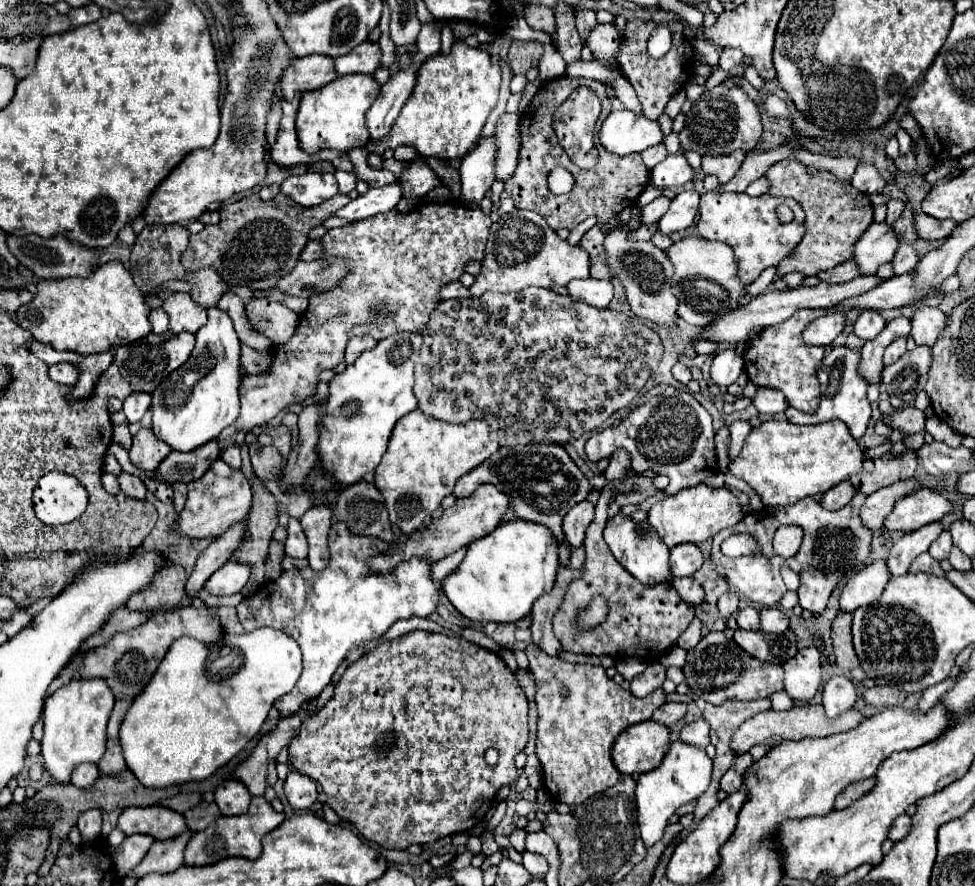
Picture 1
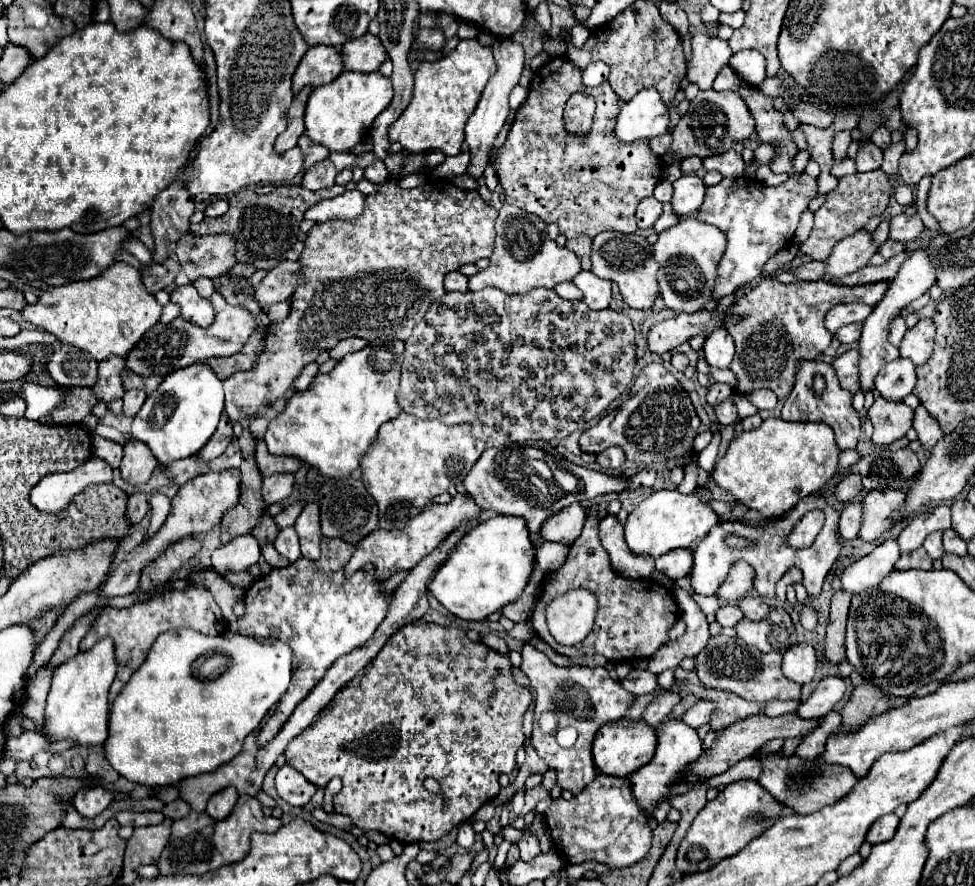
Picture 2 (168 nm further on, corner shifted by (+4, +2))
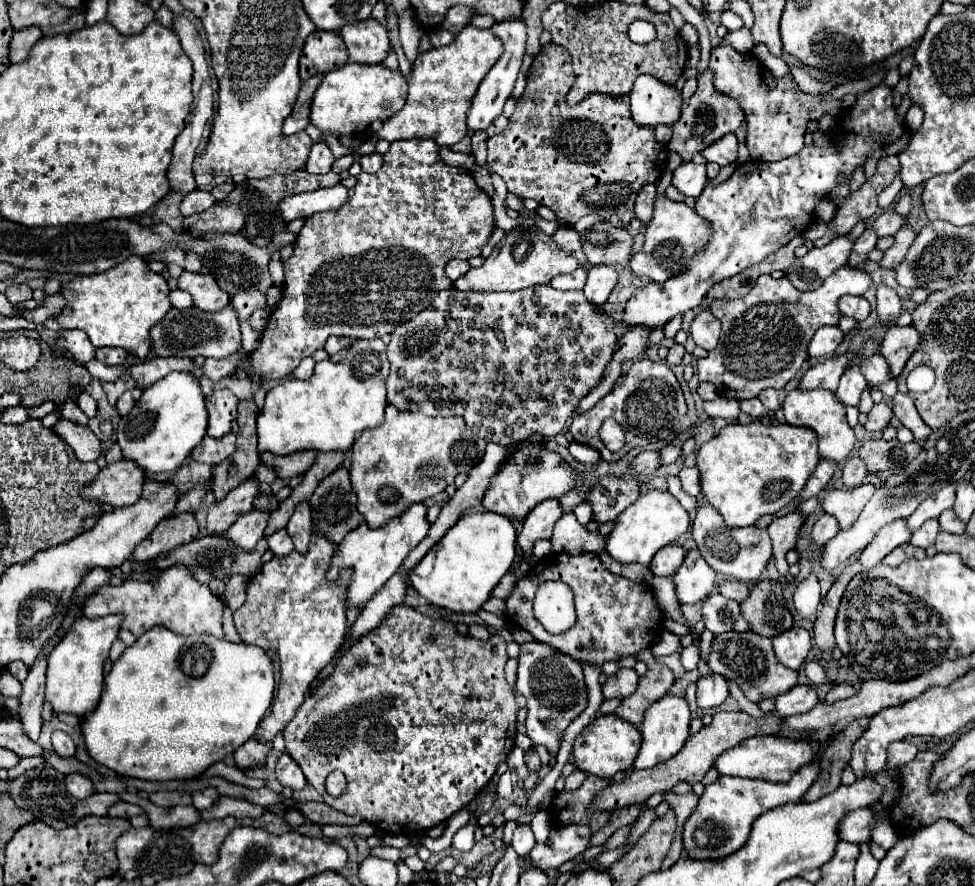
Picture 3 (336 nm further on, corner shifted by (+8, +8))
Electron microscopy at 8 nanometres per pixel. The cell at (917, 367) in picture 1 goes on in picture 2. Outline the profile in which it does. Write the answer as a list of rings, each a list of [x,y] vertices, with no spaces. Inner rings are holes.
[[[897,358],[889,364],[885,364],[875,378],[875,388],[881,392],[883,398],[899,402],[903,396],[911,394],[911,390],[917,384],[915,376],[915,364],[907,358]]]

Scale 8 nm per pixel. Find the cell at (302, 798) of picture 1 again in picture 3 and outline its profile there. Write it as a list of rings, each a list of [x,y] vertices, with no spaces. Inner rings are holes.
[[[283,754],[279,758],[277,768],[275,768],[275,776],[281,782],[281,786],[291,788],[291,790],[303,790],[307,786],[307,780],[305,780],[301,768],[297,766],[295,760],[289,758],[289,754]]]

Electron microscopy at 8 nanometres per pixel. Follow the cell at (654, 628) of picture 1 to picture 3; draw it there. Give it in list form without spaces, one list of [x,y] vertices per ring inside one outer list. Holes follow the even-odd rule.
[[[551,554],[537,562],[537,566],[519,580],[507,602],[507,618],[529,630],[535,640],[557,648],[563,654],[569,654],[575,660],[587,660],[595,666],[601,666],[607,660],[619,660],[621,656],[633,656],[643,648],[653,646],[657,634],[663,628],[663,612],[647,584],[627,580],[623,576],[611,574],[603,568],[599,556],[595,554]],[[545,580],[561,580],[569,584],[575,592],[577,624],[559,634],[551,636],[539,620],[533,616],[533,596],[535,588]]]

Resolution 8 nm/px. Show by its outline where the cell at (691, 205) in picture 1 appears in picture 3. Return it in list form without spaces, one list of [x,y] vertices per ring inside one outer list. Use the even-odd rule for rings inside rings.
[[[683,162],[675,172],[673,172],[673,186],[683,194],[697,198],[707,184],[705,176],[705,164],[695,164],[695,162]]]

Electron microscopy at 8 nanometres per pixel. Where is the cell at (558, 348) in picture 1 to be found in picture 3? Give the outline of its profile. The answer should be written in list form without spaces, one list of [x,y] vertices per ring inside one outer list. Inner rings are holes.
[[[547,284],[547,286],[533,286],[519,292],[473,292],[473,290],[461,292],[457,288],[443,290],[423,312],[419,312],[413,320],[399,326],[387,340],[389,340],[387,358],[391,364],[391,374],[387,378],[389,404],[397,406],[403,412],[421,412],[427,416],[461,416],[467,422],[469,430],[479,434],[479,438],[507,446],[511,442],[525,440],[533,434],[541,434],[547,438],[563,432],[565,424],[575,416],[579,402],[601,382],[605,368],[613,360],[619,336],[617,336],[615,320],[605,312],[595,312],[593,304],[585,300],[583,292],[561,292]]]

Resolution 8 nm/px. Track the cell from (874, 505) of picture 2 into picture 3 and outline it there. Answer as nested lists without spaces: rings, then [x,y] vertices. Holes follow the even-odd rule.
[[[861,484],[851,490],[825,492],[823,510],[837,518],[841,530],[849,530],[851,524],[855,524],[857,516],[861,514],[863,506],[875,494],[875,490],[877,490],[877,486],[873,486],[873,484]]]

